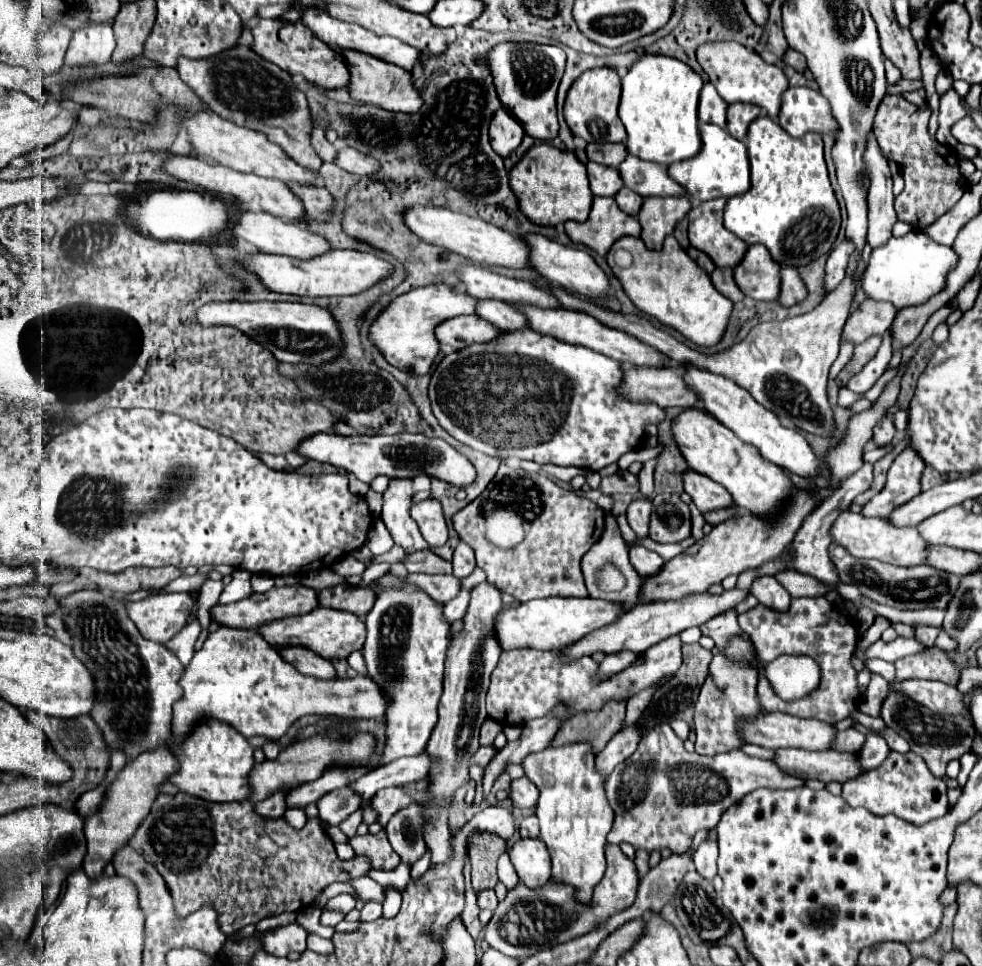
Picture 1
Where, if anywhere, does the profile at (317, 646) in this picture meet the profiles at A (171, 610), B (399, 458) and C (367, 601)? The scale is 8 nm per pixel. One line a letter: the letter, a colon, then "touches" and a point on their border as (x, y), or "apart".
A: apart
B: apart
C: touches (341, 610)

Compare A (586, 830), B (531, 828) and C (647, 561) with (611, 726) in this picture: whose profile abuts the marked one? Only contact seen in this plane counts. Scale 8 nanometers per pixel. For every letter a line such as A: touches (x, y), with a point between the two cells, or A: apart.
A: touches (576, 742)
B: apart
C: apart

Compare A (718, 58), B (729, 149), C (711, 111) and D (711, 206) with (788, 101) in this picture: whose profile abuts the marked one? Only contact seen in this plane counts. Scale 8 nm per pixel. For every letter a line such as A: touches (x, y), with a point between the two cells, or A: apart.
A: touches (780, 103)
B: apart
C: apart
D: apart

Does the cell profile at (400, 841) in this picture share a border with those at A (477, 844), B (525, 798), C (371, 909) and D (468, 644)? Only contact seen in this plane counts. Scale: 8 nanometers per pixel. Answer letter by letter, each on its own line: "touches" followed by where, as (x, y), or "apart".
A: apart
B: apart
C: apart
D: touches (421, 827)

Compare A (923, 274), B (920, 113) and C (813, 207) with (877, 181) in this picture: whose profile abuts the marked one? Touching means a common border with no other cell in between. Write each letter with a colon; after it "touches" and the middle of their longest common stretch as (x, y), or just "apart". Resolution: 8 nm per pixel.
A: touches (883, 245)
B: touches (878, 146)
C: apart

